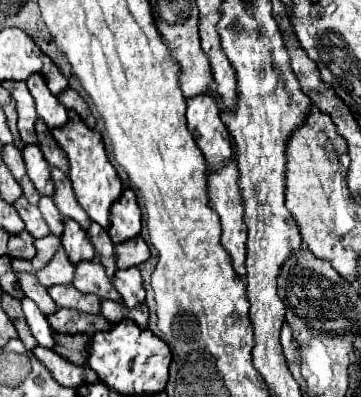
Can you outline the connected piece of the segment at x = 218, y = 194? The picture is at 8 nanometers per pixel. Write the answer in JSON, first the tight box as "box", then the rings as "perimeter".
{"box":[207,160,247,280],"perimeter":[[[233,160],[217,172],[213,172],[209,178],[207,178],[207,194],[209,194],[209,206],[213,212],[217,212],[219,216],[219,222],[221,222],[221,228],[223,228],[223,234],[221,234],[221,244],[223,248],[229,252],[231,260],[233,260],[233,270],[235,274],[245,280],[245,242],[247,242],[247,226],[243,222],[243,198],[241,198],[241,192],[239,192],[239,186],[237,186],[237,170],[235,170],[235,164]]]}

